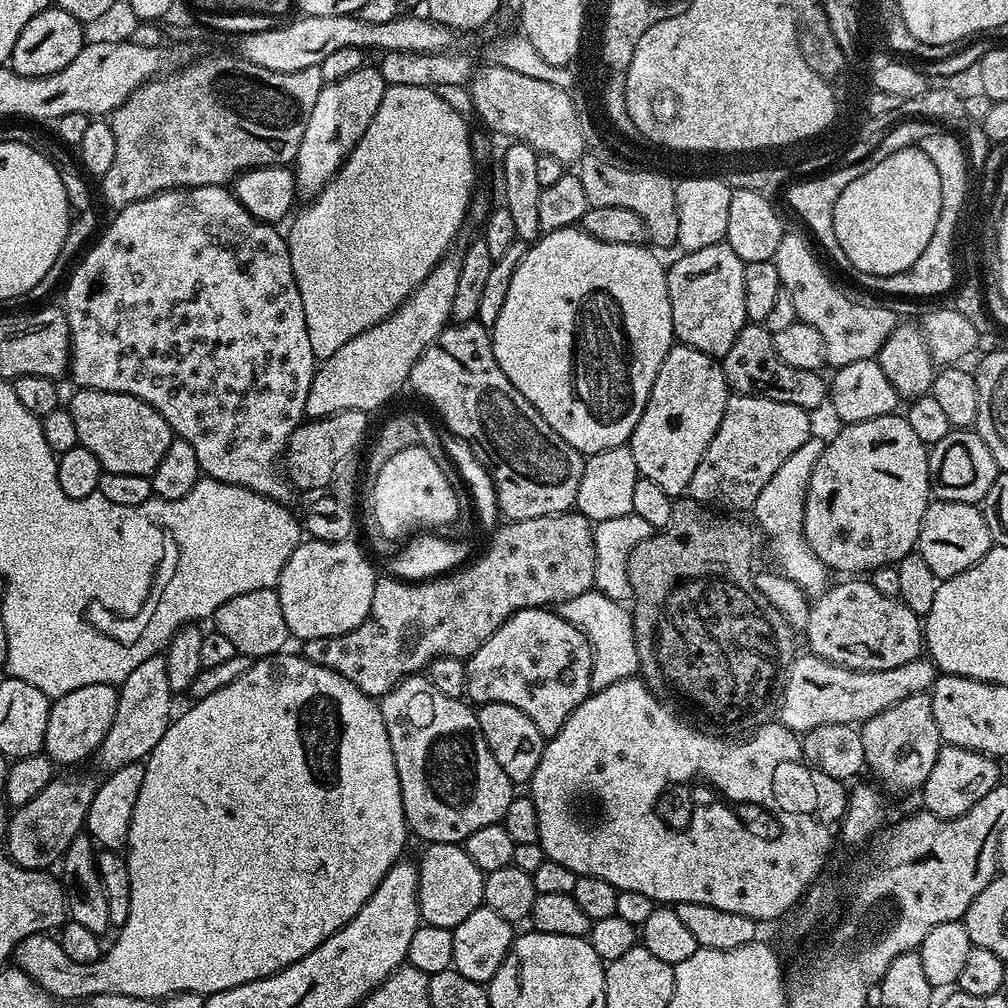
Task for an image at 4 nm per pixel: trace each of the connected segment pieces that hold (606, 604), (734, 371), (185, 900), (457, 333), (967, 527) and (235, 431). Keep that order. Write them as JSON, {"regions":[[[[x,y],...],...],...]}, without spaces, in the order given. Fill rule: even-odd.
{"regions":[[[[598,591],[580,594],[559,605],[560,616],[576,628],[582,629],[592,646],[591,688],[605,689],[614,682],[631,680],[640,671],[638,646],[634,642],[634,626],[631,611],[623,603],[606,598]]],[[[747,323],[743,330],[734,338],[734,346],[726,350],[722,358],[724,365],[724,377],[729,389],[737,396],[772,396],[782,402],[790,402],[790,406],[802,406],[809,414],[815,413],[815,408],[825,407],[828,398],[829,381],[820,377],[821,373],[817,370],[798,370],[798,366],[786,366],[778,358],[774,350],[772,333],[764,329],[763,323]]],[[[284,650],[277,655],[264,656],[257,659],[241,677],[235,678],[234,682],[229,684],[227,690],[217,690],[214,694],[209,694],[206,698],[195,701],[192,707],[192,728],[194,728],[194,738],[202,738],[202,740],[224,740],[224,762],[218,762],[216,766],[216,780],[202,780],[200,782],[200,796],[192,796],[192,812],[176,812],[176,806],[146,806],[134,802],[134,818],[132,821],[138,828],[160,828],[160,842],[127,842],[126,859],[128,861],[128,869],[130,870],[130,914],[126,918],[124,924],[119,925],[116,941],[112,945],[107,945],[106,951],[97,958],[92,964],[86,962],[74,962],[74,958],[69,958],[66,950],[62,950],[59,939],[52,934],[37,934],[28,936],[16,947],[14,953],[15,967],[21,968],[33,982],[42,986],[44,990],[55,996],[57,1000],[71,1002],[71,1000],[91,1001],[93,996],[98,994],[126,994],[130,998],[146,998],[147,1000],[163,1001],[165,998],[178,994],[179,992],[197,992],[204,997],[214,995],[218,991],[230,990],[231,987],[242,986],[244,983],[254,982],[255,979],[266,978],[274,975],[276,972],[282,971],[284,968],[291,968],[299,965],[301,962],[307,961],[312,951],[321,946],[328,938],[342,930],[344,926],[360,910],[367,904],[367,900],[374,894],[374,890],[382,882],[382,878],[386,878],[386,874],[395,866],[397,860],[405,855],[404,843],[410,840],[408,823],[404,817],[402,810],[402,790],[398,782],[398,766],[394,766],[394,750],[390,750],[390,738],[386,734],[386,722],[382,722],[382,714],[380,713],[379,703],[373,697],[367,696],[362,690],[358,690],[358,686],[354,686],[354,682],[350,682],[350,678],[342,678],[342,674],[338,674],[334,670],[326,670],[326,666],[318,666],[314,662],[310,662],[302,654],[291,656],[290,651]],[[271,684],[289,684],[292,688],[309,688],[312,692],[260,692],[263,688],[268,688]],[[199,900],[240,900],[240,924],[204,924],[204,916],[200,912],[196,912],[196,903]]],[[[479,322],[453,323],[451,326],[443,328],[438,334],[436,341],[430,346],[426,346],[426,350],[420,355],[418,362],[414,362],[414,366],[408,375],[407,387],[409,389],[413,388],[418,395],[425,396],[436,407],[437,414],[444,419],[443,427],[447,431],[453,432],[459,438],[464,438],[470,444],[470,450],[473,451],[478,462],[485,467],[485,470],[489,472],[489,476],[493,480],[499,515],[505,521],[542,518],[546,514],[567,512],[575,505],[576,495],[578,494],[578,482],[582,482],[585,457],[578,450],[574,450],[574,446],[570,446],[570,442],[562,442],[562,438],[558,438],[558,434],[554,434],[554,430],[550,430],[550,422],[546,422],[546,418],[542,418],[542,414],[538,414],[538,410],[534,410],[534,406],[530,406],[530,402],[526,402],[526,398],[522,398],[522,394],[513,386],[510,378],[506,378],[506,374],[502,374],[502,366],[498,366],[498,362],[494,358],[492,337],[489,329],[485,328],[483,324]]],[[[933,499],[929,503],[926,514],[922,518],[918,551],[940,580],[949,580],[951,576],[962,574],[967,568],[977,564],[993,546],[990,538],[990,526],[986,526],[984,513],[977,505],[938,499]]],[[[219,184],[197,188],[169,188],[167,192],[159,192],[150,198],[127,204],[113,216],[116,217],[109,222],[108,229],[99,233],[100,241],[79,257],[80,265],[73,270],[72,277],[68,280],[68,289],[64,292],[62,307],[70,326],[70,377],[72,376],[73,385],[76,388],[130,394],[146,402],[158,410],[158,414],[162,414],[164,421],[179,439],[194,446],[194,454],[198,454],[198,466],[207,479],[249,488],[269,500],[287,501],[290,484],[280,463],[294,430],[305,419],[306,398],[310,394],[310,386],[318,367],[316,355],[310,346],[306,314],[302,310],[302,294],[298,290],[290,262],[287,239],[281,233],[279,236],[269,221],[254,219],[250,210],[238,202],[235,191]]]]}

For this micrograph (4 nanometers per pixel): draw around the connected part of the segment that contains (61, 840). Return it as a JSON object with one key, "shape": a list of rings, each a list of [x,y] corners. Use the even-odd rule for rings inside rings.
{"shape":[[[57,775],[38,798],[30,798],[30,802],[15,809],[8,822],[8,857],[18,866],[37,870],[51,869],[55,860],[56,863],[63,861],[70,842],[81,835],[97,783],[97,777]]]}

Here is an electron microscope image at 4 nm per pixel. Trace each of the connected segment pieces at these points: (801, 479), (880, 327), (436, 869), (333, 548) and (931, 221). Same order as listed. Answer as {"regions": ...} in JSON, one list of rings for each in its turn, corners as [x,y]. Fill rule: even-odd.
{"regions":[[[[816,434],[809,436],[806,442],[802,442],[802,446],[798,446],[798,450],[794,450],[794,454],[790,454],[790,458],[786,458],[786,462],[782,462],[782,466],[778,466],[778,470],[774,470],[774,478],[770,478],[766,486],[762,486],[762,494],[758,494],[754,509],[761,530],[768,535],[768,548],[776,559],[775,567],[812,598],[819,596],[830,584],[830,579],[828,580],[830,570],[814,554],[814,550],[810,550],[804,537],[806,490],[810,474],[818,458],[822,458],[825,446],[825,441],[819,440],[818,436]]],[[[792,230],[785,231],[782,242],[778,242],[774,257],[781,289],[790,294],[797,321],[814,326],[814,330],[822,334],[824,359],[829,365],[832,364],[833,369],[846,366],[850,362],[875,360],[886,338],[890,338],[890,334],[896,329],[898,317],[880,304],[859,304],[858,301],[851,300],[824,273],[819,258],[808,245],[809,237],[805,236],[799,236]]],[[[428,844],[418,859],[418,906],[424,924],[454,929],[484,902],[485,873],[458,844]]],[[[305,539],[290,554],[280,575],[278,593],[286,626],[297,641],[341,636],[354,630],[368,616],[378,572],[351,539],[322,542]]],[[[919,146],[898,150],[865,175],[860,175],[838,197],[833,210],[833,226],[838,245],[842,246],[844,260],[852,263],[860,274],[892,275],[906,271],[929,245],[941,209],[941,179],[938,178],[933,162],[930,162]]]]}

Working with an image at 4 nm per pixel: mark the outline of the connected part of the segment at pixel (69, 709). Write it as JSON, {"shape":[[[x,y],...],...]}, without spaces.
{"shape":[[[91,684],[70,694],[62,694],[52,700],[50,718],[46,718],[44,755],[51,758],[53,765],[76,764],[95,753],[114,722],[117,689],[110,684]]]}

